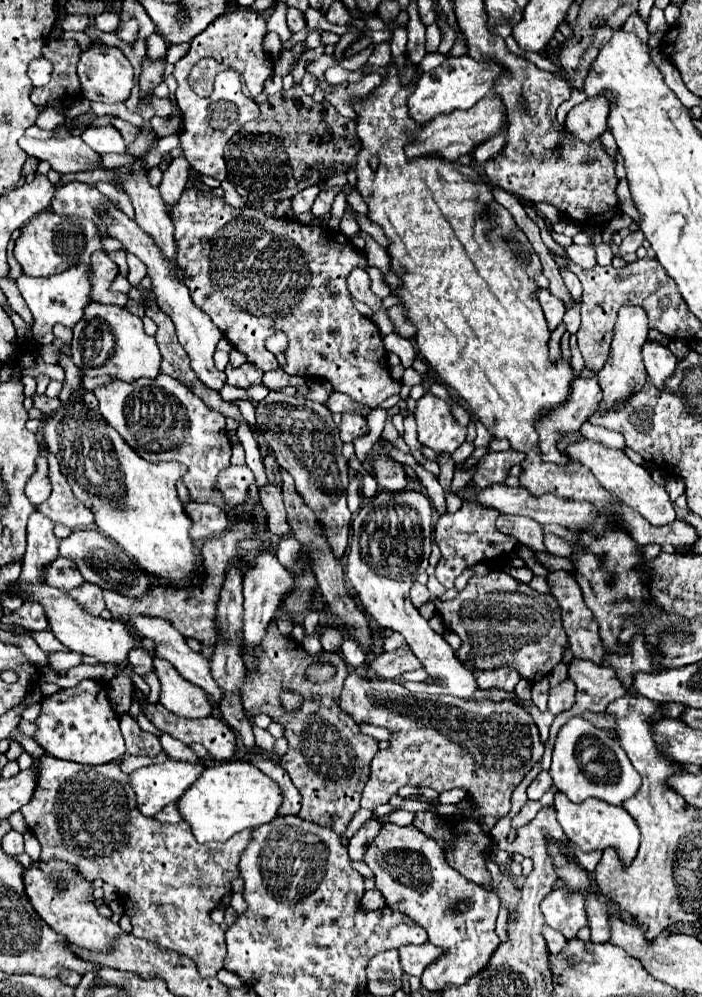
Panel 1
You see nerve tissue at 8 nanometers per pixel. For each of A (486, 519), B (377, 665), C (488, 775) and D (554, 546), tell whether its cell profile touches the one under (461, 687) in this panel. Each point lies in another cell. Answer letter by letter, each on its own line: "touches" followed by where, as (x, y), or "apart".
A: touches (433, 528)
B: touches (415, 655)
C: touches (445, 694)
D: apart

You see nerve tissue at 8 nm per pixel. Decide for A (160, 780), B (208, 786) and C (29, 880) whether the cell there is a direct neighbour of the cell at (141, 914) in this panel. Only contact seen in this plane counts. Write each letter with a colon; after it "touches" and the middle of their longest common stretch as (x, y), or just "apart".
A: touches (136, 800)
B: touches (214, 841)
C: touches (66, 862)

